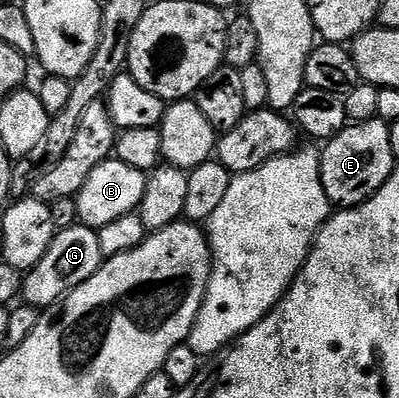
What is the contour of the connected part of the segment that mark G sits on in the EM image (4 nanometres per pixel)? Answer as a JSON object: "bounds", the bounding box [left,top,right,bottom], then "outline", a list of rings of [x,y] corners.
{"bounds":[21,224,103,308],"outline":[[[75,224],[69,226],[67,230],[57,231],[40,264],[33,266],[23,277],[21,301],[27,306],[39,308],[61,302],[64,295],[92,277],[101,268],[103,261],[97,229]]]}

